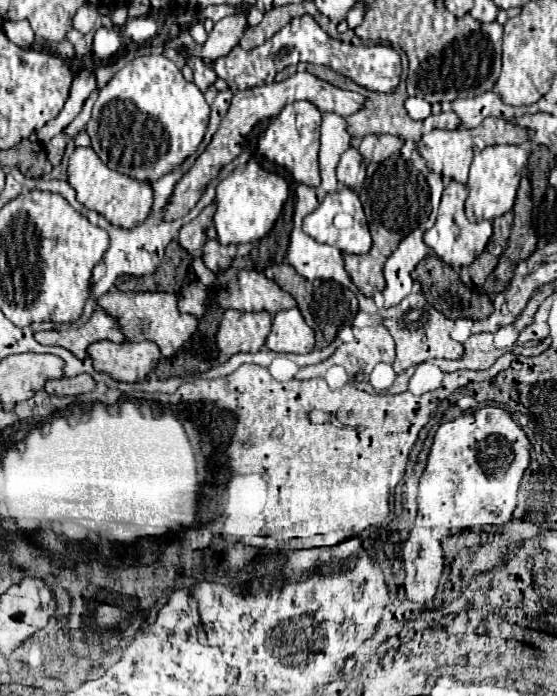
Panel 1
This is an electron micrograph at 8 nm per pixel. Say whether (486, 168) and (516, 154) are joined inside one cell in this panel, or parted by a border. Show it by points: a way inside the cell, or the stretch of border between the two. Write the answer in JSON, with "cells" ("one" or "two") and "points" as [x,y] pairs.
{"cells":"one","points":[[497,157]]}

